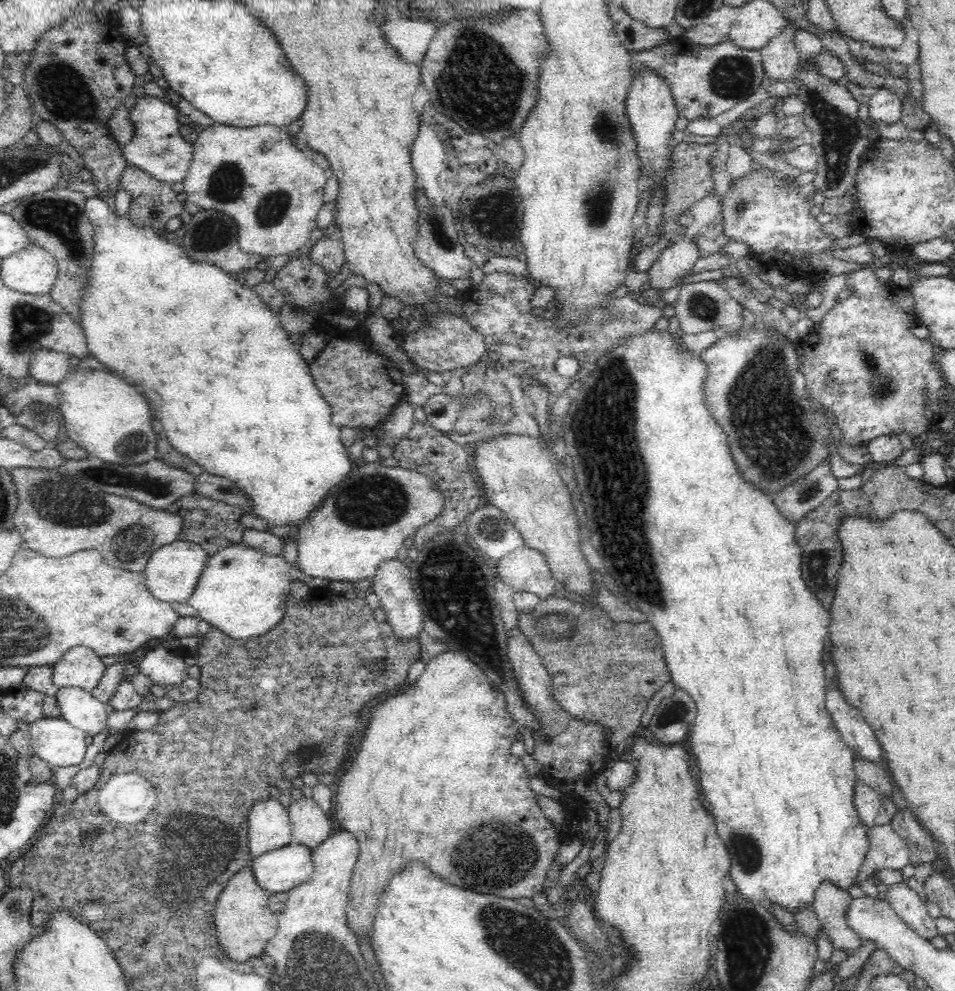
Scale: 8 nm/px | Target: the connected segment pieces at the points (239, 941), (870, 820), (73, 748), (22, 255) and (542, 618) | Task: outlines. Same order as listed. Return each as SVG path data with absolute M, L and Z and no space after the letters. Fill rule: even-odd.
M251 865L240 868L228 879L215 905L214 924L218 930L218 940L232 960L246 962L248 958L260 957L278 930L277 913L269 907L271 895L256 883Z
M858 780L854 787L853 801L859 817L868 829L889 824L890 816L886 813L883 799L871 786Z
M64 717L40 718L29 723L28 731L35 754L50 767L54 769L70 765L78 767L84 760L87 752L85 732L72 726Z
M30 244L3 260L1 279L10 290L45 295L54 286L58 272L53 256L41 246Z
M562 595L540 599L534 609L519 613L517 628L528 638L554 680L553 695L561 707L581 722L600 723L612 737L612 747L619 751L636 732L652 696L671 682L668 664L654 627L648 622L623 621L614 624L595 601L585 604L577 597Z

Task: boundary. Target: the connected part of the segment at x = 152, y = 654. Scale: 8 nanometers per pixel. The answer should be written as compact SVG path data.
M154 648L138 663L140 670L152 683L163 687L180 687L189 676L189 668L182 657L167 651L166 648Z

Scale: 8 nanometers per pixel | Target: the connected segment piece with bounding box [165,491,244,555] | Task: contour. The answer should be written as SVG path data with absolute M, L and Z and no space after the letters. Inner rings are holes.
M195 491L193 494L182 496L166 509L166 512L180 514L183 518L183 529L179 539L184 542L200 545L209 555L241 542L244 528L238 524L238 518L243 514L239 506L230 506L222 501L215 501L202 496Z

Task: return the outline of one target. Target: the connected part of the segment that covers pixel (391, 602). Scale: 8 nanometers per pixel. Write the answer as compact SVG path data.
M397 558L383 561L375 572L372 585L374 592L379 596L380 607L386 613L387 624L390 624L394 633L405 640L418 641L419 635L424 631L424 620L420 602L413 589L408 563L403 563Z

